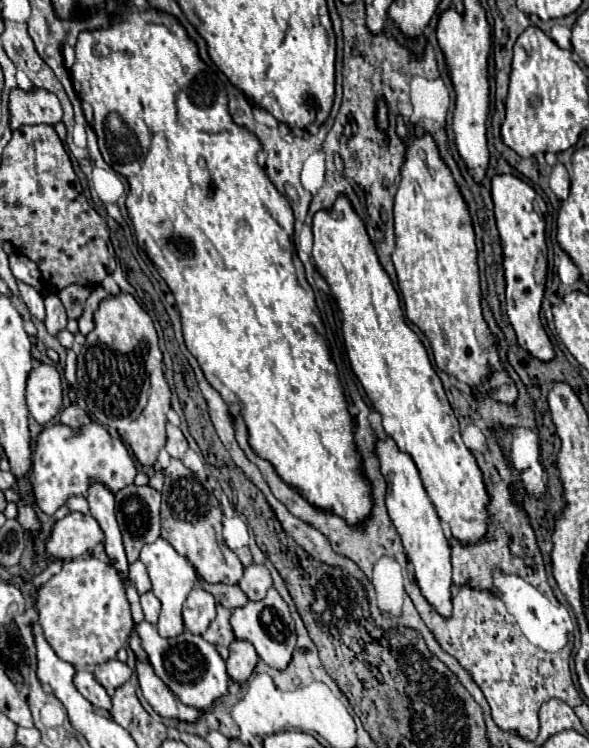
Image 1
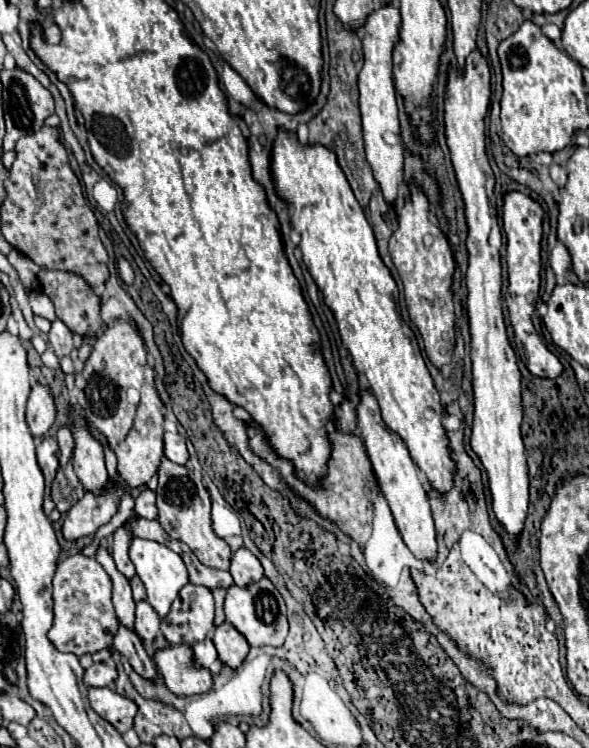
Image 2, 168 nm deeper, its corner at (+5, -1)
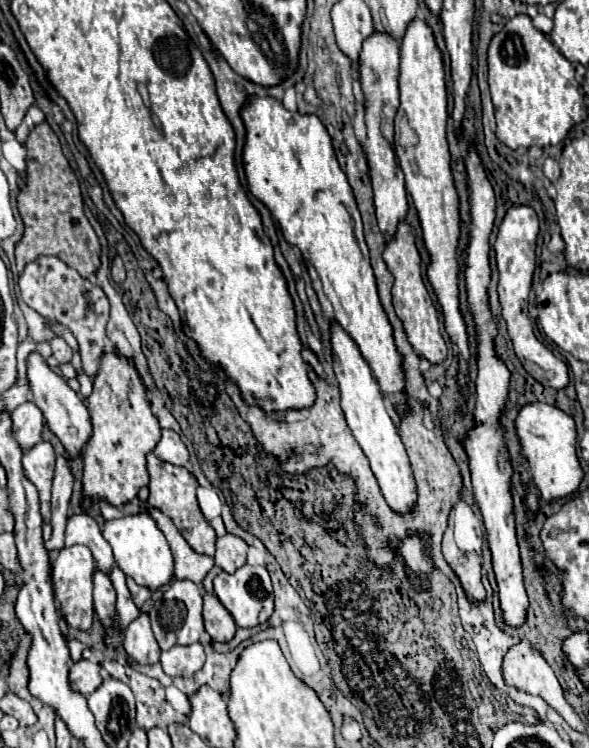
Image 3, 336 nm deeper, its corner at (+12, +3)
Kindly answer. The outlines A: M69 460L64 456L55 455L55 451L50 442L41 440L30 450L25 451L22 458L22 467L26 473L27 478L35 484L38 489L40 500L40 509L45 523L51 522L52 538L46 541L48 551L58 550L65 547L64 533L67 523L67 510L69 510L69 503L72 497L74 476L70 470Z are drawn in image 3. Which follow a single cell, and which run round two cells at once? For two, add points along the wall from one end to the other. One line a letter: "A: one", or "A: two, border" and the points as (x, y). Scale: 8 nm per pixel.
A: two, border (56, 455), (50, 488), (50, 521)

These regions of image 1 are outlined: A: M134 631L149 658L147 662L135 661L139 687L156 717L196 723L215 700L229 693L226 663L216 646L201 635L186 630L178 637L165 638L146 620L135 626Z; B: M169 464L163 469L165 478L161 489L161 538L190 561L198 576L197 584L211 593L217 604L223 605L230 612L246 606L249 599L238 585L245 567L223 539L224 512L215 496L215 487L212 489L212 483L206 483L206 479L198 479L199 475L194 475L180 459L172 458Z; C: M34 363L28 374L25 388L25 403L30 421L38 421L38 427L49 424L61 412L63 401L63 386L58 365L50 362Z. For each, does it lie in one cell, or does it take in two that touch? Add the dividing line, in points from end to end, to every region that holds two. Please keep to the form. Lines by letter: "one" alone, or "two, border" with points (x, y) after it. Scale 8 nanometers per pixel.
A: two, border (148, 661), (154, 673), (182, 703), (187, 706), (194, 706), (202, 712)
B: two, border (198, 579), (200, 578), (210, 583), (222, 582), (237, 585)
C: one

